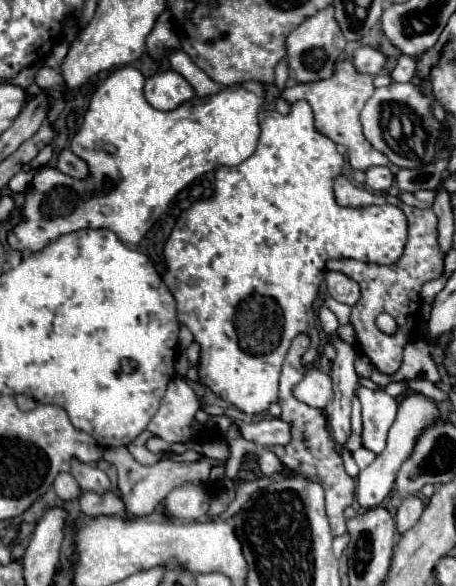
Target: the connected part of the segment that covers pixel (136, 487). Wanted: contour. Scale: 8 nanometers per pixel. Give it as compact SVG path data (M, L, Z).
M109 447L109 449L105 449L103 459L117 467L117 487L119 487L121 499L125 503L125 515L123 517L149 517L149 515L153 515L157 505L177 485L185 485L189 481L193 481L193 483L207 481L209 479L209 469L213 465L223 463L223 461L215 461L215 459L209 459L209 457L203 457L203 459L193 461L193 463L163 459L163 461L157 461L155 465L145 467L145 465L141 465L133 459L133 455L127 451L127 447Z

